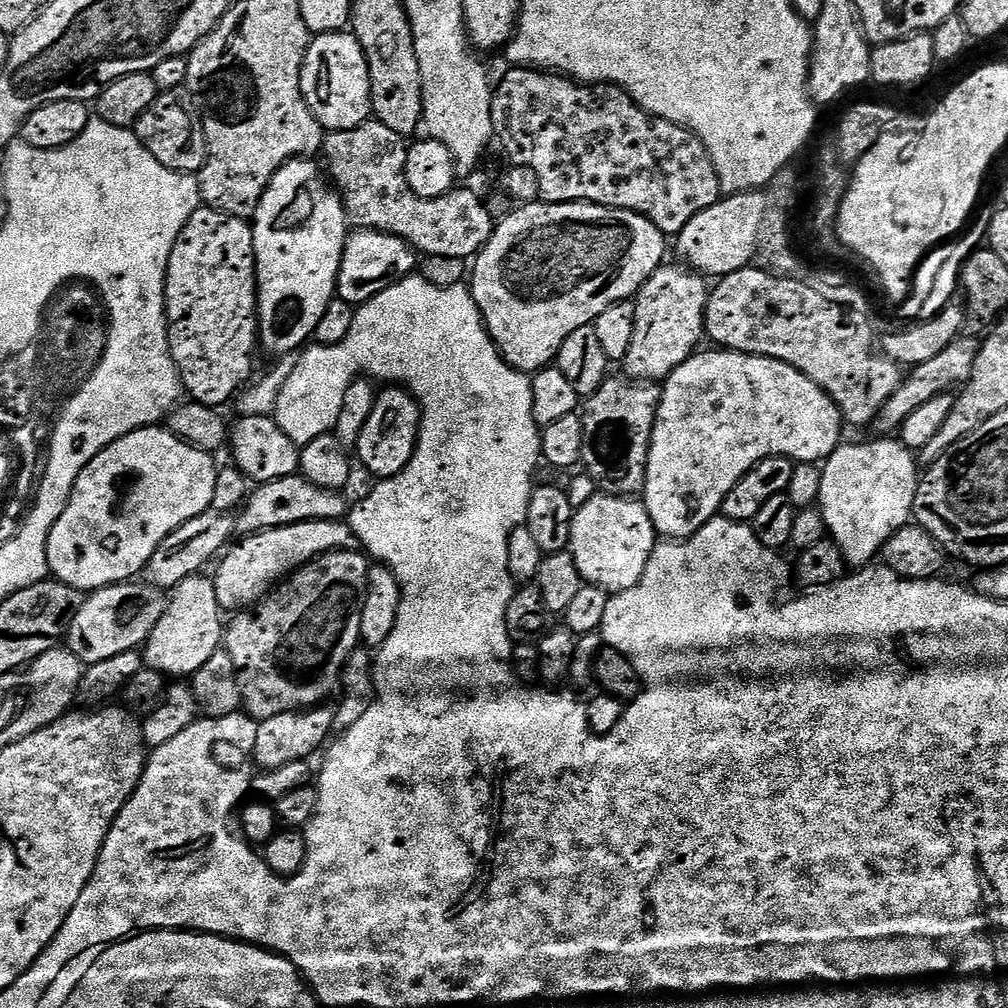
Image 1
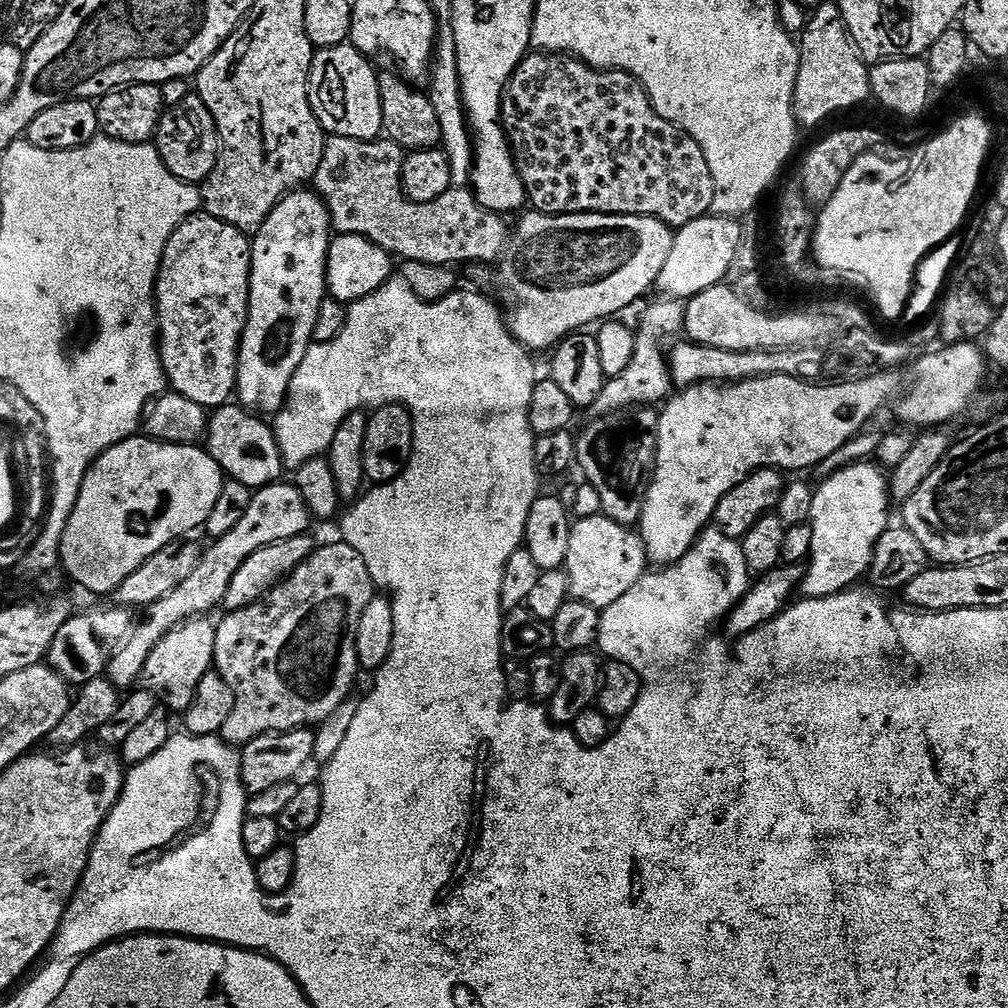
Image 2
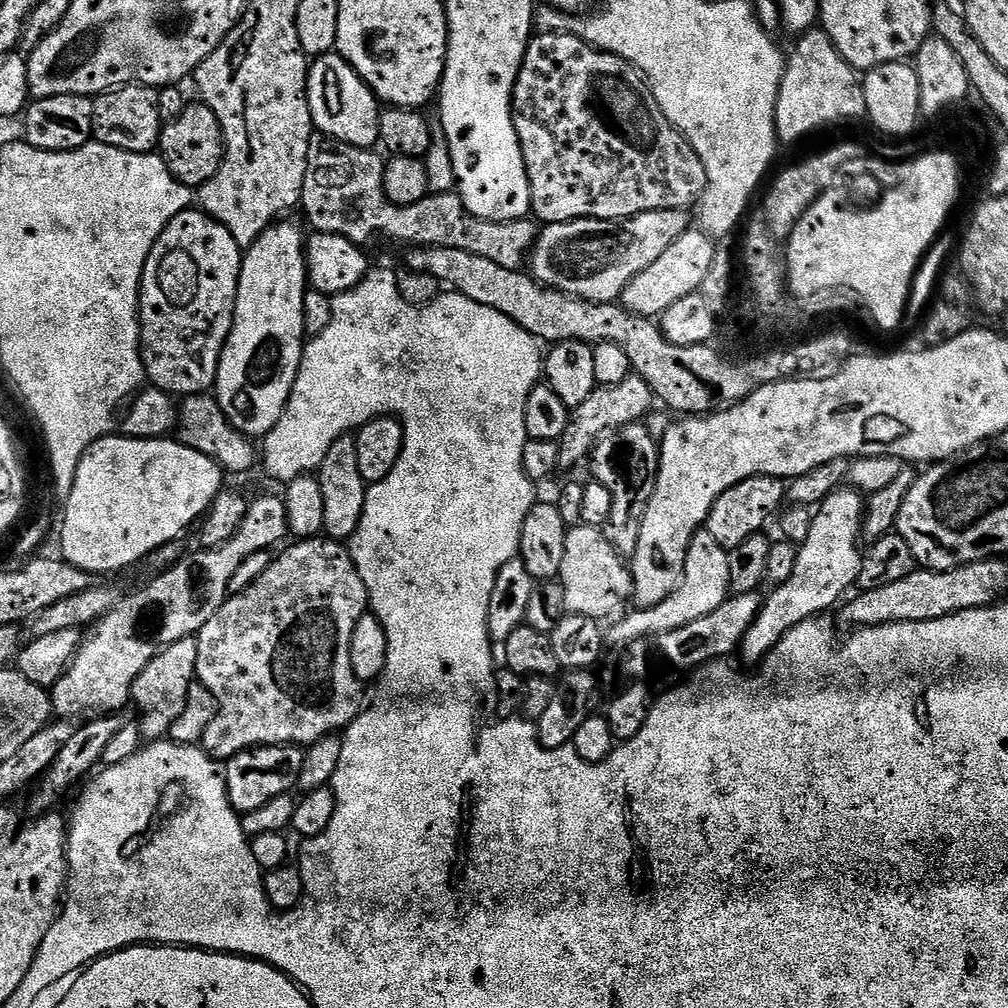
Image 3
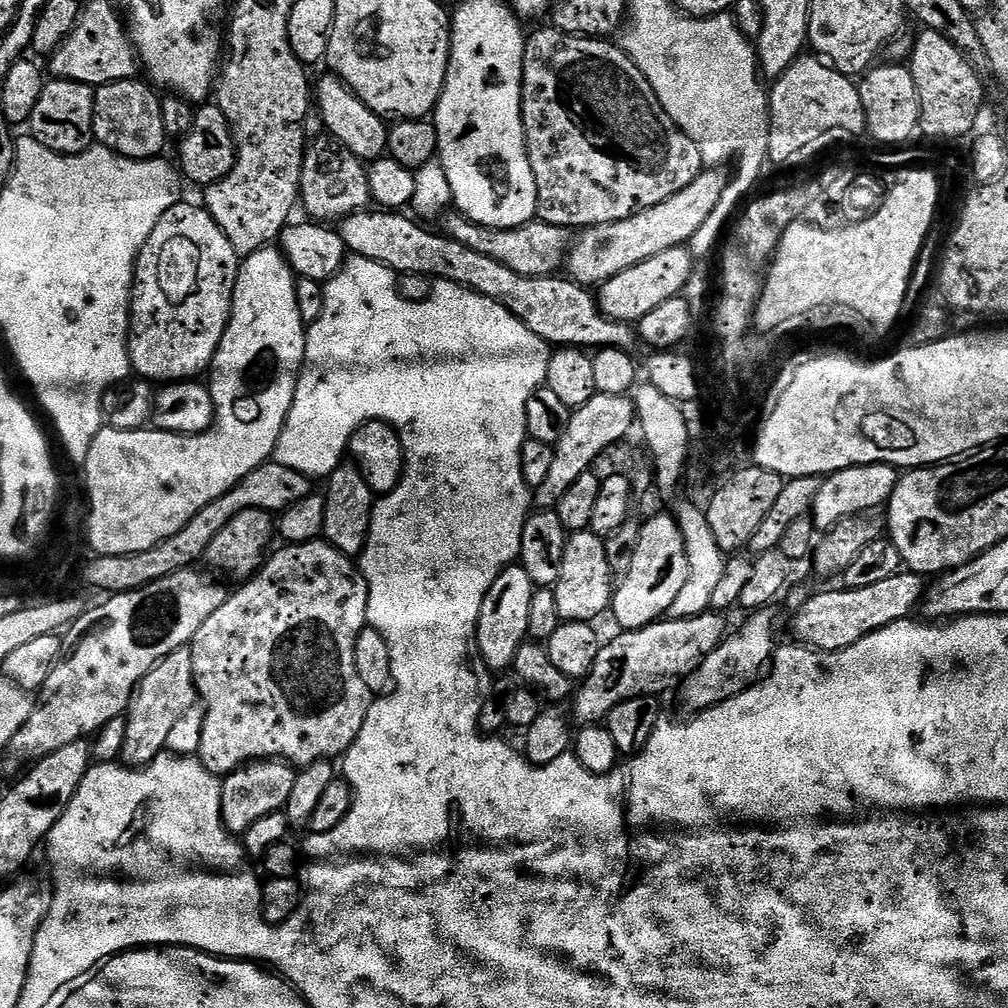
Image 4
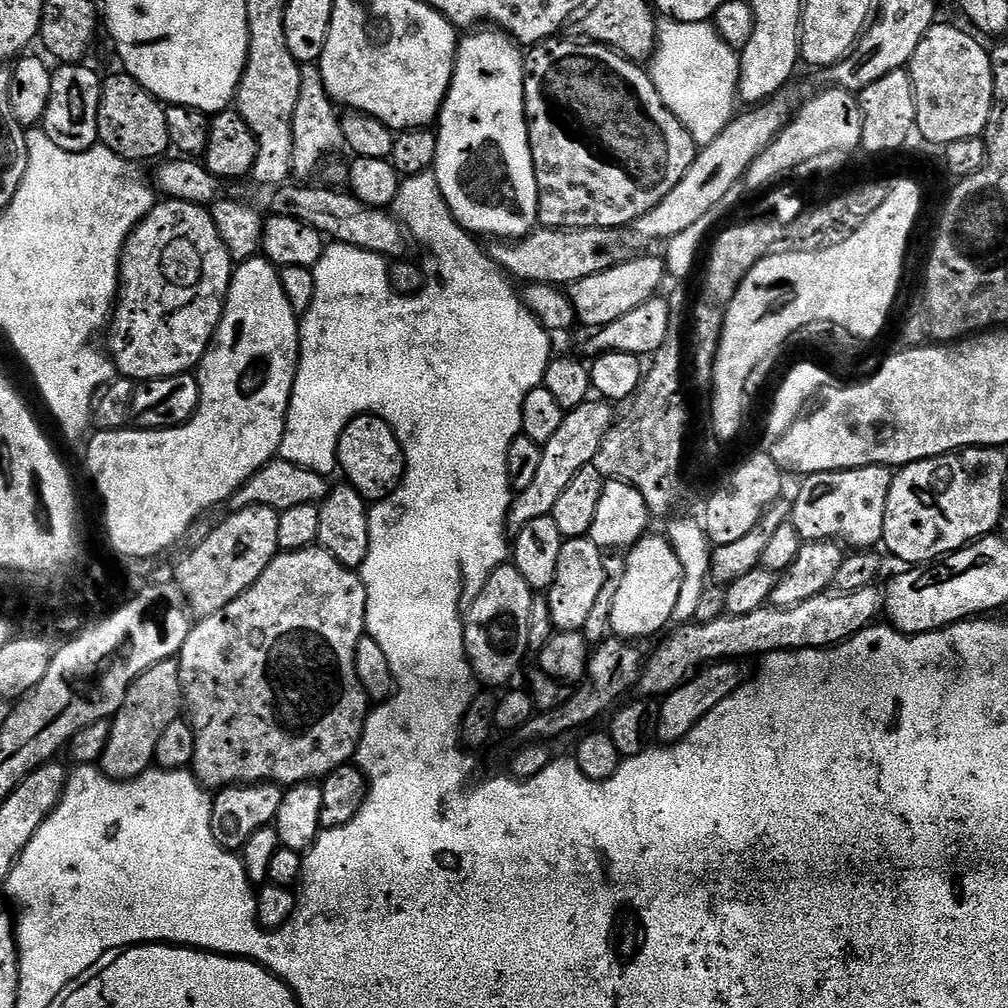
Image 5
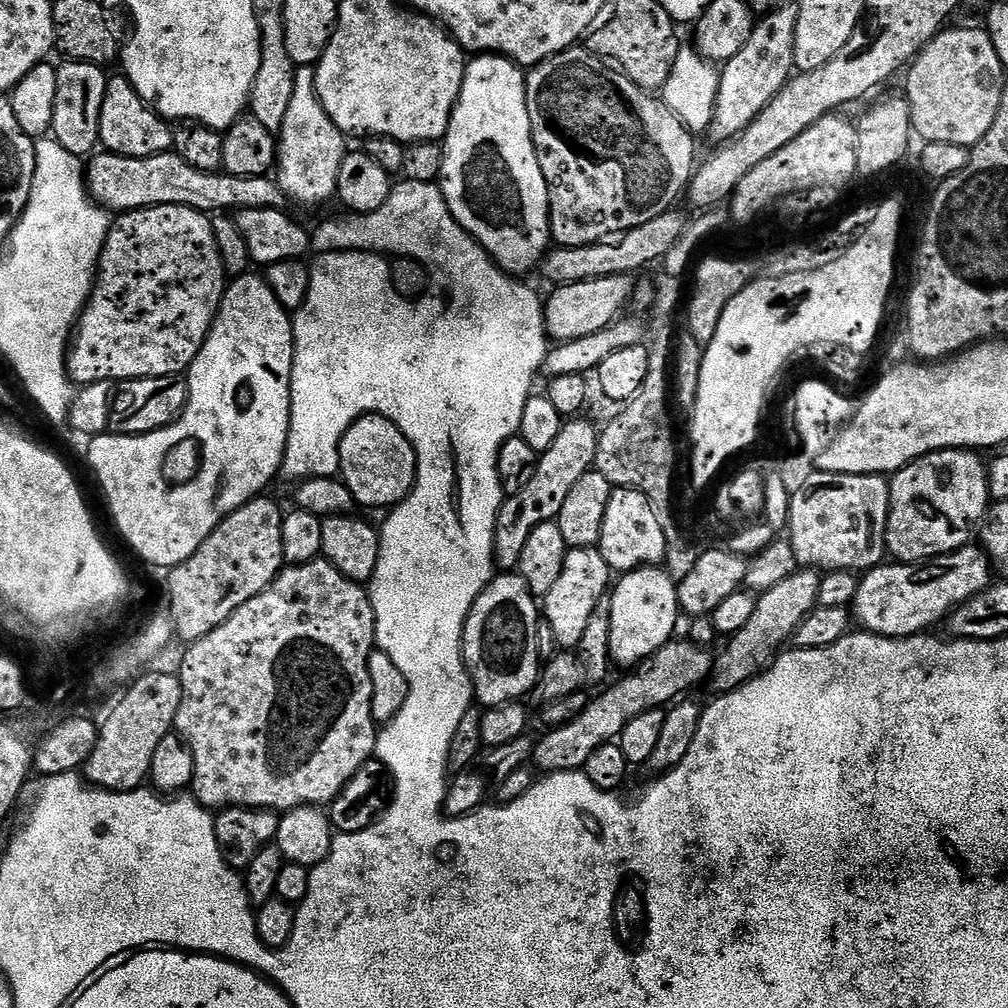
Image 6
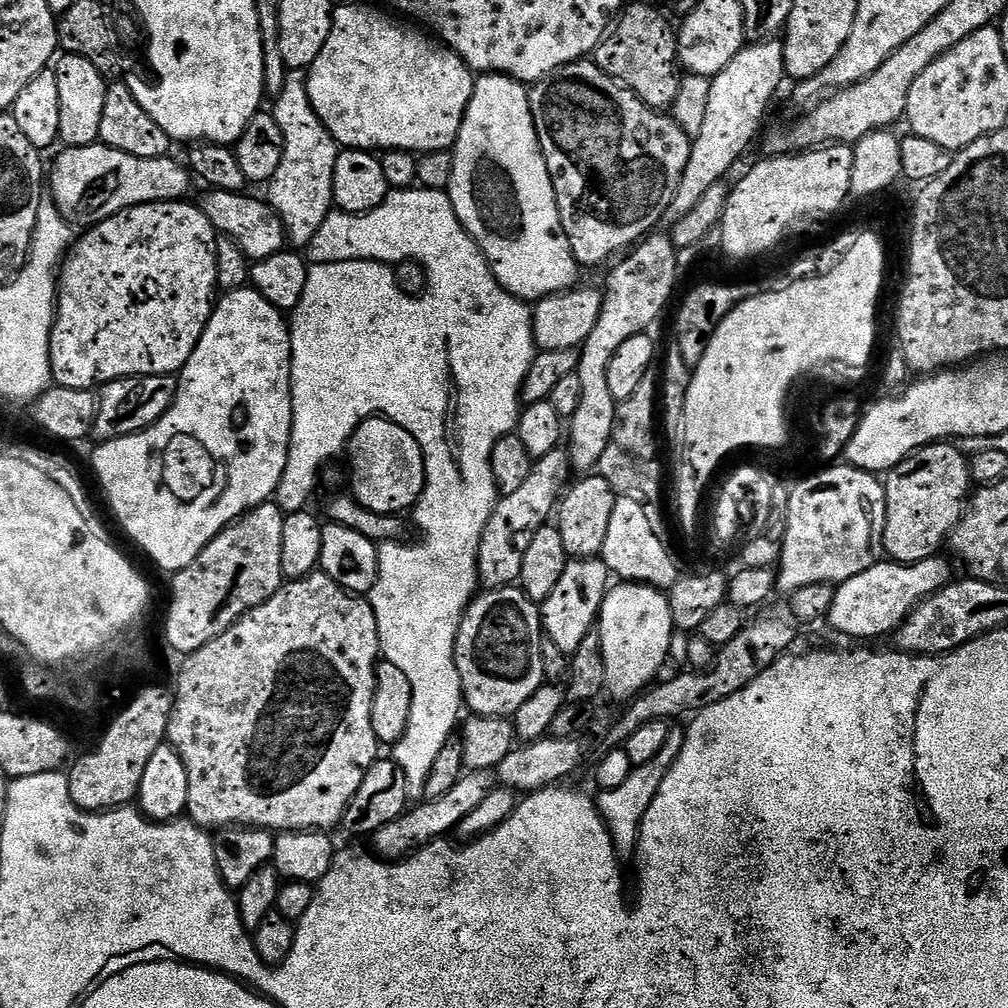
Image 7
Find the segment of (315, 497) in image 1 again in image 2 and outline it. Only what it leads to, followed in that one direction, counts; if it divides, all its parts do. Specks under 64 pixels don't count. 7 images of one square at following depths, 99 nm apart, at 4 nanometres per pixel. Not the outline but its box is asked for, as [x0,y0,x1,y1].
[106,483,310,689]

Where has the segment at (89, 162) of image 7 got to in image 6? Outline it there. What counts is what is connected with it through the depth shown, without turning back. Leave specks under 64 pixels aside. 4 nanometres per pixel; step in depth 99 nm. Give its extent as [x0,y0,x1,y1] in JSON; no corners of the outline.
[86,150,290,214]

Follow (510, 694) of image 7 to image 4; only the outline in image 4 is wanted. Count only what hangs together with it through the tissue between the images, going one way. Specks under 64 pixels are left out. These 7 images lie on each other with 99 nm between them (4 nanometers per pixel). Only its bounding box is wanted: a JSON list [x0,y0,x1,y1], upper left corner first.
[474,562,534,669]

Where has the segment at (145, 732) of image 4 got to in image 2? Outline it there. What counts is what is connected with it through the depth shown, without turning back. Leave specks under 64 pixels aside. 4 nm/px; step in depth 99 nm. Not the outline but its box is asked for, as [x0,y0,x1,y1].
[140,618,216,714]

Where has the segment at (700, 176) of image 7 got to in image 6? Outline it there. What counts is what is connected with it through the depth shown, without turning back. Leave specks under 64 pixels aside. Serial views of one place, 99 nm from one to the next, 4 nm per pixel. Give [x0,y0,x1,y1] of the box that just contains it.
[706,7,796,142]

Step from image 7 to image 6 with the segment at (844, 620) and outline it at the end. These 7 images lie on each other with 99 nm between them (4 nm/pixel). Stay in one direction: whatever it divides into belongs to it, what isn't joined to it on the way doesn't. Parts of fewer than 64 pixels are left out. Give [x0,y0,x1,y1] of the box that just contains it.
[850,546,994,636]

